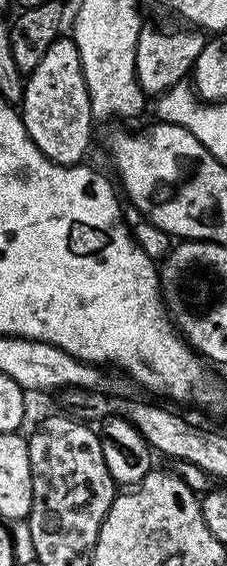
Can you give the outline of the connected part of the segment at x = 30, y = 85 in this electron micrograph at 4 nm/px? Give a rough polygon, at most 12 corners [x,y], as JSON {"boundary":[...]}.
{"boundary":[[71,36],[24,82],[22,116],[46,159],[79,165],[94,120]]}

